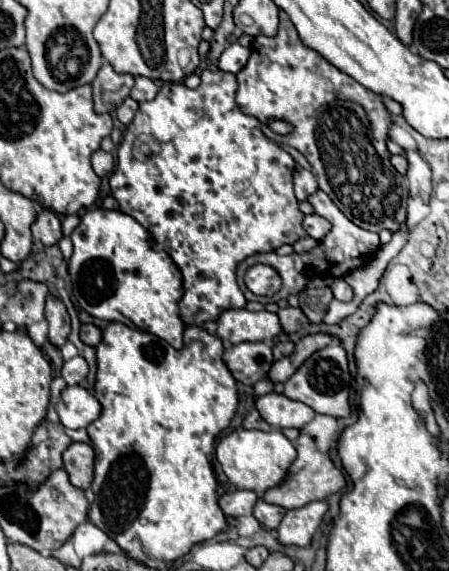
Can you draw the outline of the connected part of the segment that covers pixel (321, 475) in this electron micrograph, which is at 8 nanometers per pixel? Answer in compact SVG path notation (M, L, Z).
M299 434L299 438L295 440L295 448L299 458L291 464L289 474L285 478L285 482L281 482L279 486L271 488L265 492L265 500L271 504L279 504L285 510L293 510L293 508L301 508L313 500L323 500L329 494L335 494L339 490L343 490L347 486L345 476L341 474L341 470L337 470L337 466L333 464L333 460L329 458L329 454L323 454L317 450L315 440L309 434Z

